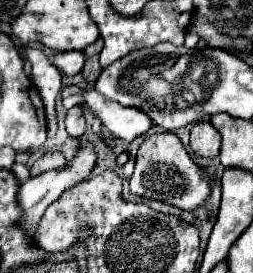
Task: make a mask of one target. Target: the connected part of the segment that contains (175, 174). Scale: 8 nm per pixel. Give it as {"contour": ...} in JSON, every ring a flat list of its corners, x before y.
{"contour":[[174,133,150,135,142,141,136,157,136,169,130,177,130,191,146,199,158,199,162,203,194,211,210,197,210,177,204,167,194,163]]}

